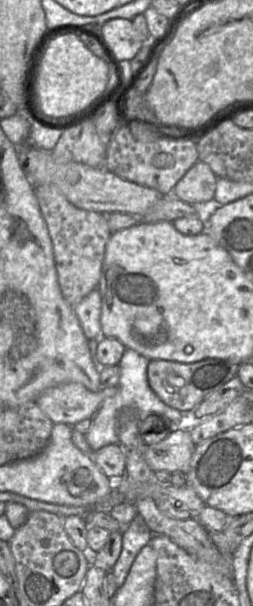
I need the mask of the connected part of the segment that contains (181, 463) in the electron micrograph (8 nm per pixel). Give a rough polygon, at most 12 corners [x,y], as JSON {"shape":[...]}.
{"shape":[[177,429],[145,446],[154,471],[188,473],[196,445]]}

